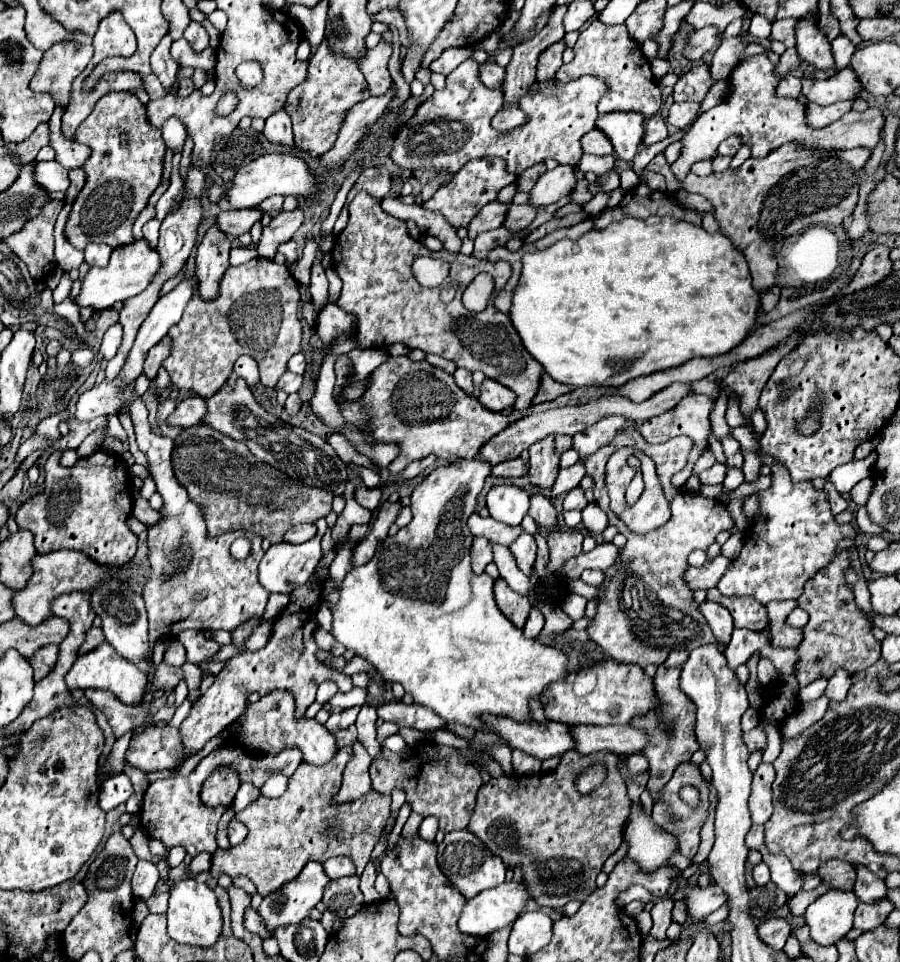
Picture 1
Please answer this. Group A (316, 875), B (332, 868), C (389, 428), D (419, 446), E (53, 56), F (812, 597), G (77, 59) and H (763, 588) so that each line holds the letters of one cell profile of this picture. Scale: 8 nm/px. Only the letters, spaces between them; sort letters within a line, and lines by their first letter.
A
B
C D
E G
F
H

